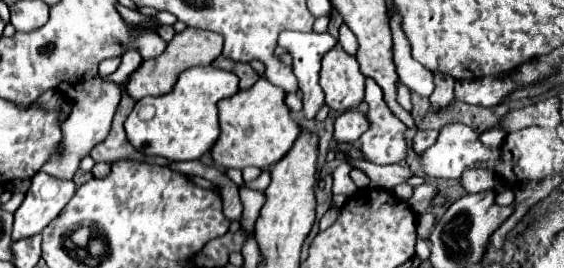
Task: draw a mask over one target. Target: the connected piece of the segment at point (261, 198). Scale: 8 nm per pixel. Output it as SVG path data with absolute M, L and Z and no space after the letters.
M241 185L239 187L239 197L241 197L241 203L243 203L241 227L253 227L257 217L259 217L259 211L265 203L265 195L263 195L263 191L253 191L247 185Z

